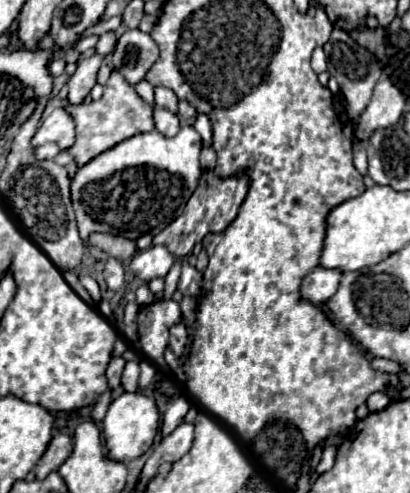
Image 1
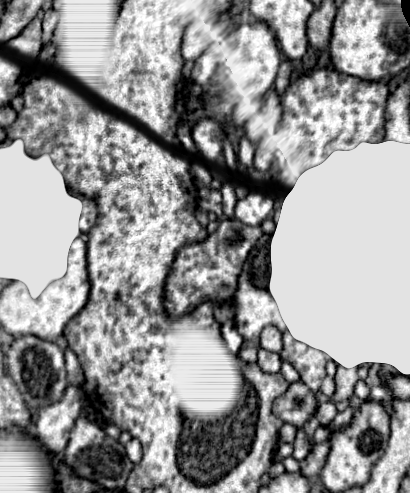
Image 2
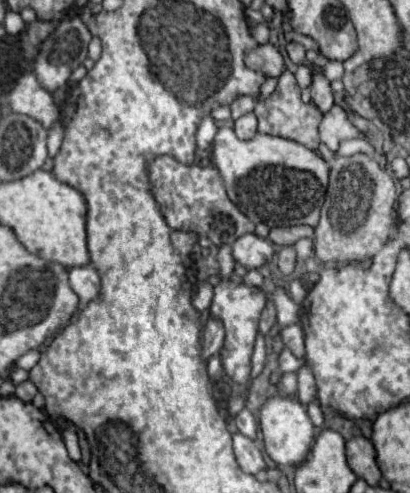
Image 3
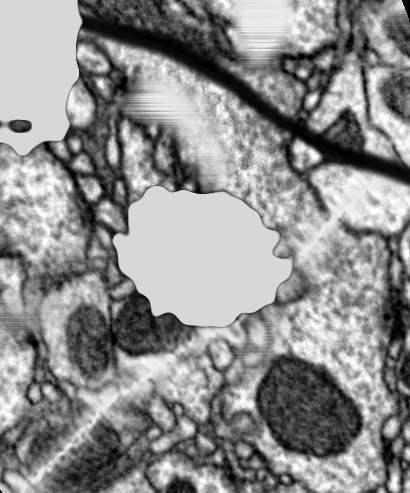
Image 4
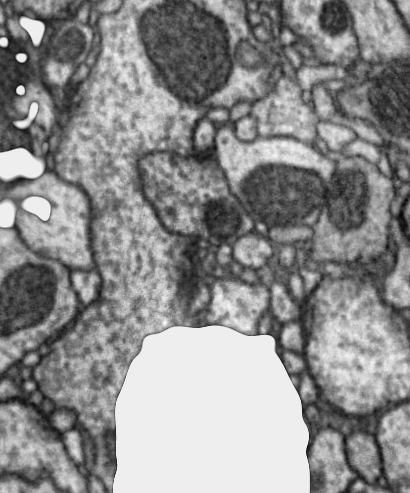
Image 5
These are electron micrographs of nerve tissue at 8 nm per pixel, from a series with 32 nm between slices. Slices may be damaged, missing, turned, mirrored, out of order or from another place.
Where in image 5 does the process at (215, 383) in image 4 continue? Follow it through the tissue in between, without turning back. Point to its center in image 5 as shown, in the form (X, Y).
(283, 113)

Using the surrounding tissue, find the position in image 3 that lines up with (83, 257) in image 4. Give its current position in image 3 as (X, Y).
(325, 276)

